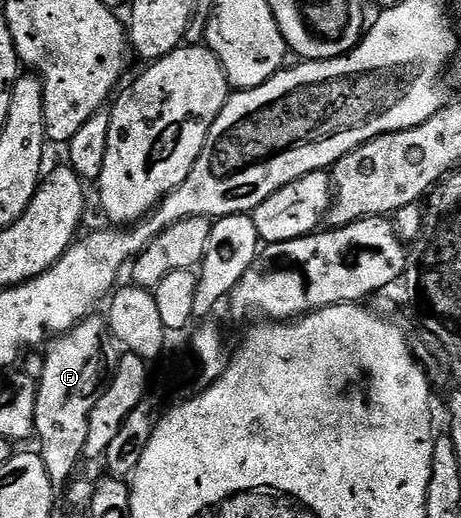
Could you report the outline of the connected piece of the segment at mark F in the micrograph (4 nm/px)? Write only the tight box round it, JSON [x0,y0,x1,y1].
[33,316,119,492]

